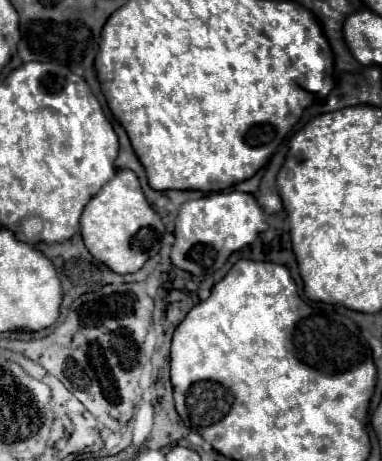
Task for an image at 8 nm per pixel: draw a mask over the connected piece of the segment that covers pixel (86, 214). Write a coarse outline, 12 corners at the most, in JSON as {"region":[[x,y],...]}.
{"region":[[136,173],[86,203],[94,259],[126,275],[160,251],[166,227]]}

